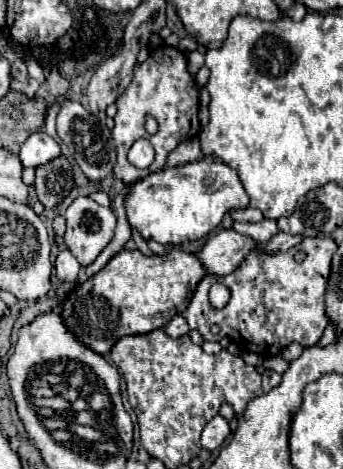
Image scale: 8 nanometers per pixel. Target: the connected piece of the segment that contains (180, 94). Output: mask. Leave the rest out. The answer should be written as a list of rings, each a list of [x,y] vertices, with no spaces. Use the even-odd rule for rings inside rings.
[[[158,46],[144,64],[134,66],[132,84],[116,100],[116,106],[118,106],[118,112],[114,116],[114,128],[112,128],[112,138],[116,142],[114,176],[118,180],[126,182],[126,184],[144,178],[150,172],[166,168],[168,154],[172,150],[176,150],[176,146],[180,142],[196,138],[198,132],[200,132],[200,124],[198,124],[198,84],[192,78],[192,74],[188,72],[188,60],[186,60],[184,52],[180,52],[172,46]],[[146,114],[152,114],[158,120],[158,132],[154,136],[150,136],[144,130],[144,116]],[[140,138],[146,138],[148,142],[152,142],[152,146],[156,150],[156,160],[152,162],[152,166],[148,170],[134,168],[126,158],[130,146]]]

